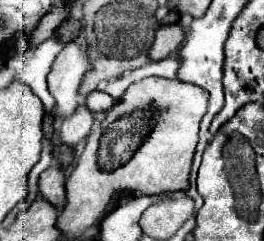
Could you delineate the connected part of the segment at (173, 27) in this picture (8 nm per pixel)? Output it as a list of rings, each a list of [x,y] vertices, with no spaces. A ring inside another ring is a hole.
[[[179,22],[177,24],[169,24],[169,26],[161,26],[157,30],[155,42],[153,42],[151,50],[149,50],[151,60],[163,60],[169,54],[177,52],[181,48],[183,40],[185,40],[185,32],[183,32],[183,26]]]

